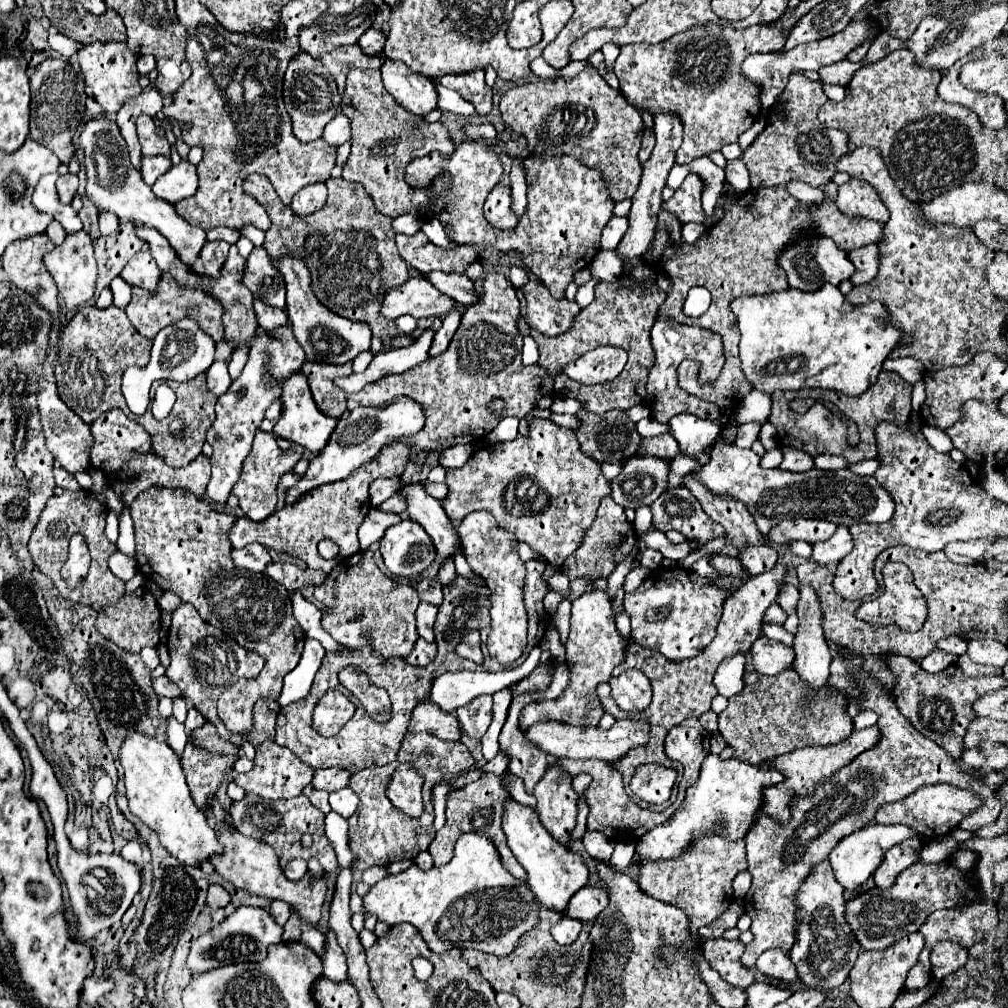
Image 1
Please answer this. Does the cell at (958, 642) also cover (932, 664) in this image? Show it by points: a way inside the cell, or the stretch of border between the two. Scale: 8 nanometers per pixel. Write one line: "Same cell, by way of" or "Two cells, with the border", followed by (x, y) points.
Two cells, with the border (934, 650), (943, 651), (946, 653), (953, 653), (957, 656)

